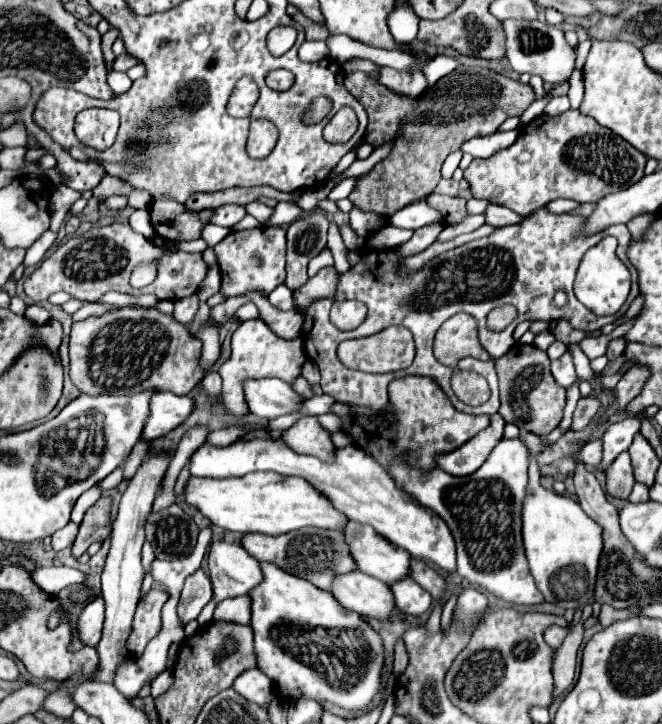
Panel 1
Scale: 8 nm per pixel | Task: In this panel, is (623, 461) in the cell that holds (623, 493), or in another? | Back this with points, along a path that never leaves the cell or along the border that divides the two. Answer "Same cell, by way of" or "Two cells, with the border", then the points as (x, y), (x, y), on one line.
Same cell, by way of (618, 474)

